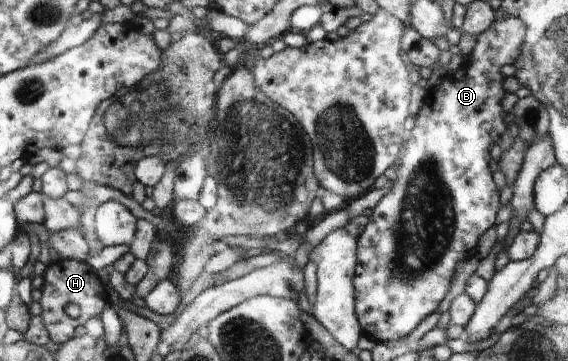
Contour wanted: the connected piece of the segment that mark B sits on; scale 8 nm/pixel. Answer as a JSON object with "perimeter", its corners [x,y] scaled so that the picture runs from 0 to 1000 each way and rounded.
{"perimeter":[[[905,44],[871,55],[849,94],[840,100],[829,155],[829,177],[819,175],[805,197],[783,205],[778,227],[755,249],[750,277],[731,321],[729,352],[718,366],[715,410],[701,449],[701,493],[690,507],[687,532],[681,532],[676,548],[655,579],[655,598],[650,601],[641,643],[629,659],[629,723],[623,756],[627,875],[641,928],[653,945],[657,936],[662,936],[665,950],[676,947],[676,942],[708,939],[715,925],[722,925],[754,870],[761,870],[771,853],[771,837],[778,837],[785,825],[785,814],[792,803],[792,781],[799,770],[803,737],[810,726],[820,726],[824,715],[831,715],[831,698],[838,698],[842,665],[845,665],[845,648],[852,648],[863,626],[873,620],[870,609],[873,609],[873,587],[880,576],[880,537],[877,537],[877,521],[866,499],[864,465],[868,452],[859,416],[873,388],[905,388],[893,363],[894,343],[887,341],[889,310],[884,305],[882,277],[893,255],[886,244],[889,211],[882,199],[887,180],[903,180],[910,161],[917,155],[926,91],[928,75],[917,50]]]}

